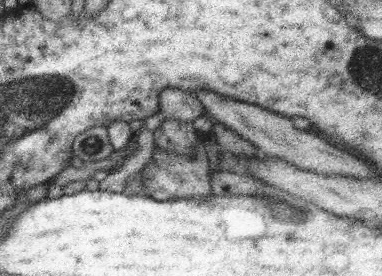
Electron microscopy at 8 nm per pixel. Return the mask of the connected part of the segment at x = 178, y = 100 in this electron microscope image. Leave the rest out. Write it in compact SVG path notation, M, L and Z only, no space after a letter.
M166 87L159 92L158 115L162 118L193 122L200 115L206 115L203 106L190 92Z

